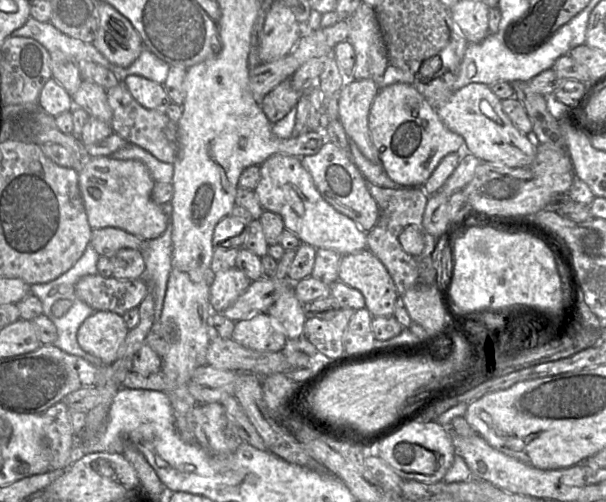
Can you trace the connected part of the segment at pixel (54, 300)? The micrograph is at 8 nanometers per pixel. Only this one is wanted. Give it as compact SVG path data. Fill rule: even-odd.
M88 244L82 256L68 271L47 283L30 285L30 294L36 296L41 301L43 314L48 317L57 328L58 337L54 345L68 354L83 358L96 367L104 364L99 358L85 352L77 341L79 327L85 319L91 316L95 311L85 302L77 298L74 287L81 277L98 274L97 262L99 257L100 255L95 251L93 246Z

